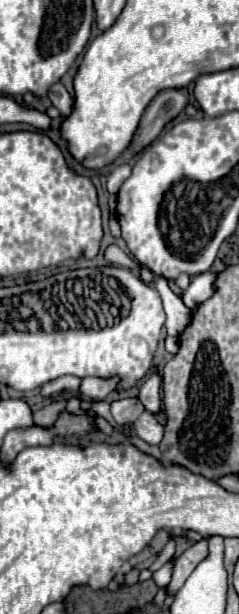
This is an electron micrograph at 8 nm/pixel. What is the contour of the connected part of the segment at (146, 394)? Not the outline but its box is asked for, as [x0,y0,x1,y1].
[139,373,161,411]

